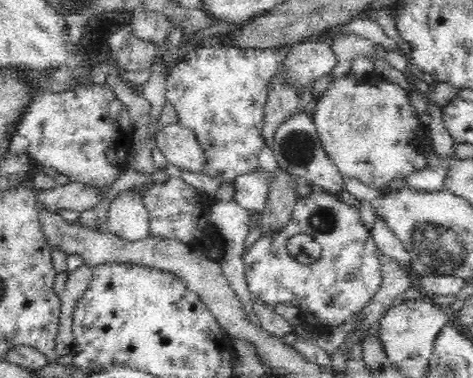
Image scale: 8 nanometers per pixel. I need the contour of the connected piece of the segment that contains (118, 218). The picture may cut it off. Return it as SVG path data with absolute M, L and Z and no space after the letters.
M144 189L125 191L111 202L104 230L137 241L150 235L150 215L143 203Z

